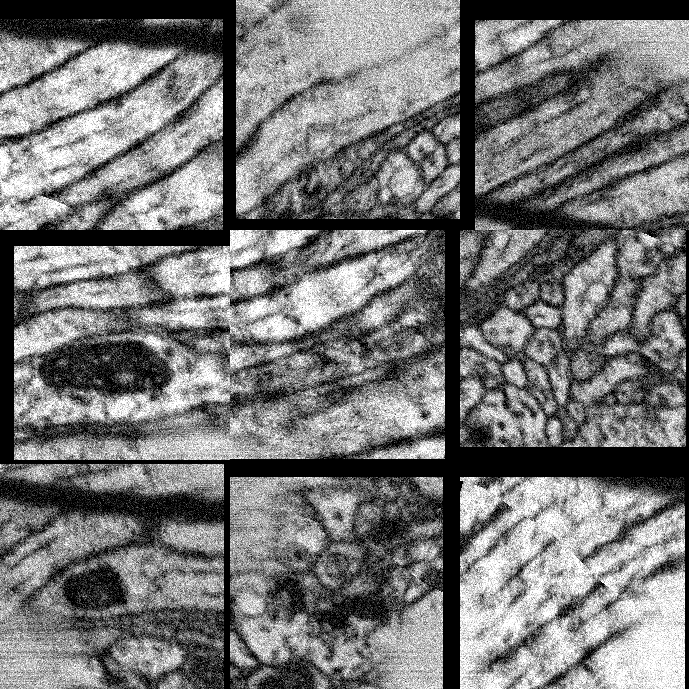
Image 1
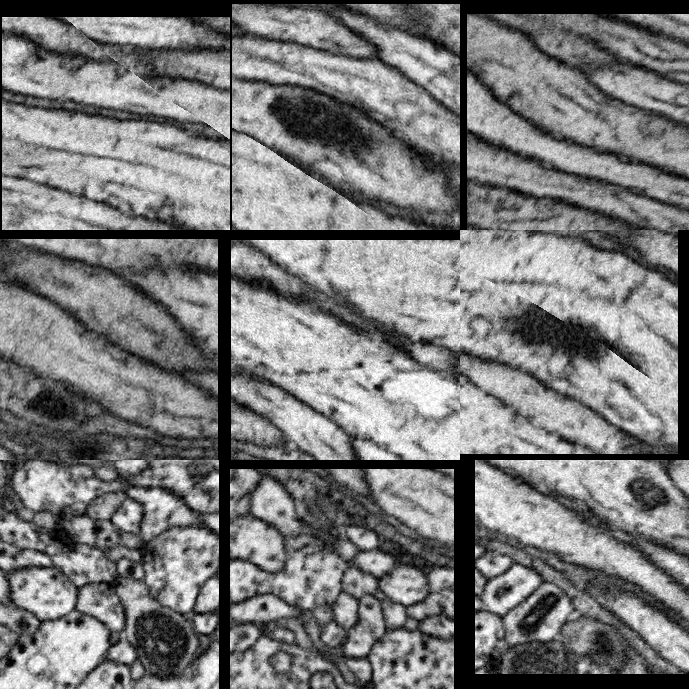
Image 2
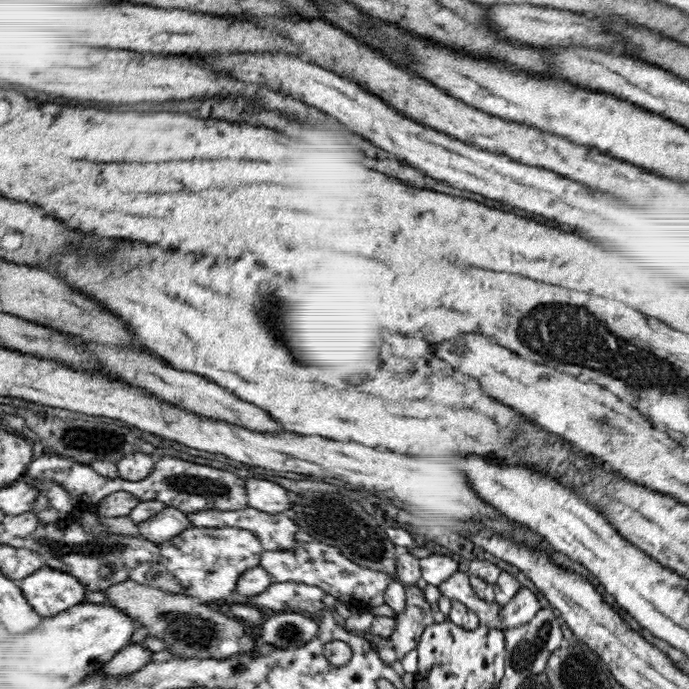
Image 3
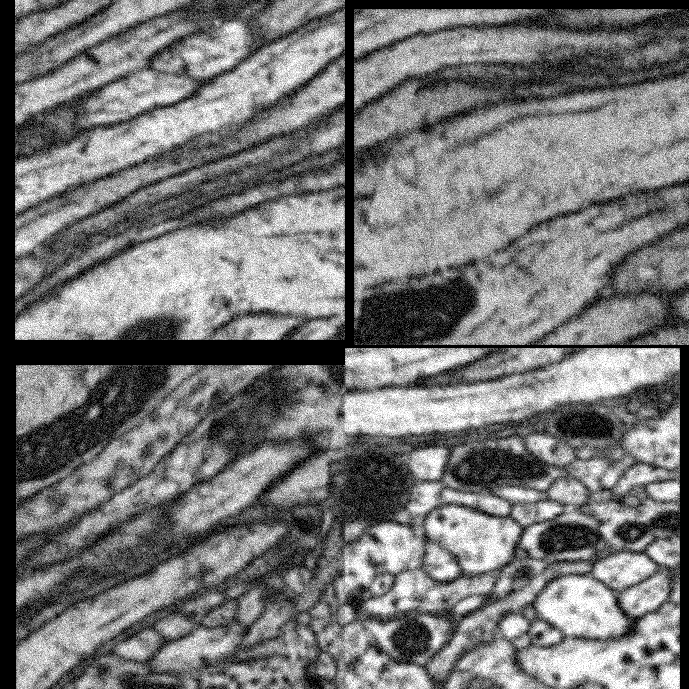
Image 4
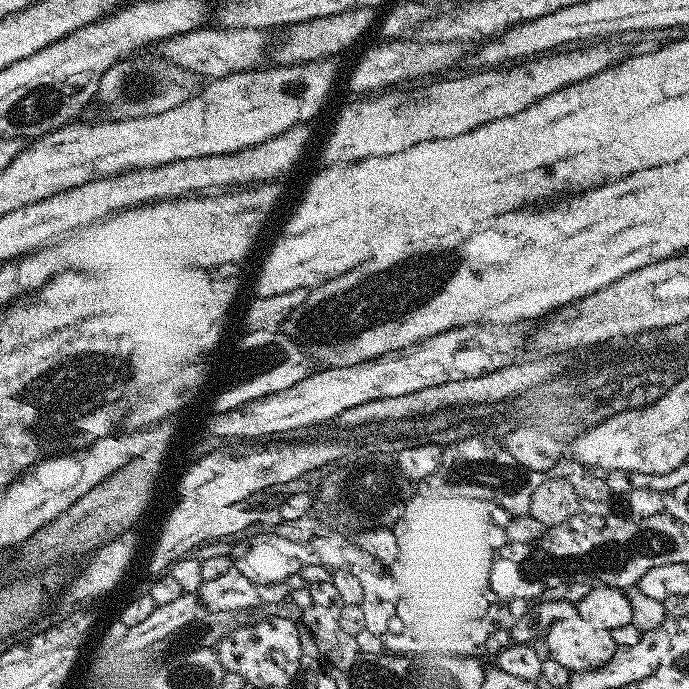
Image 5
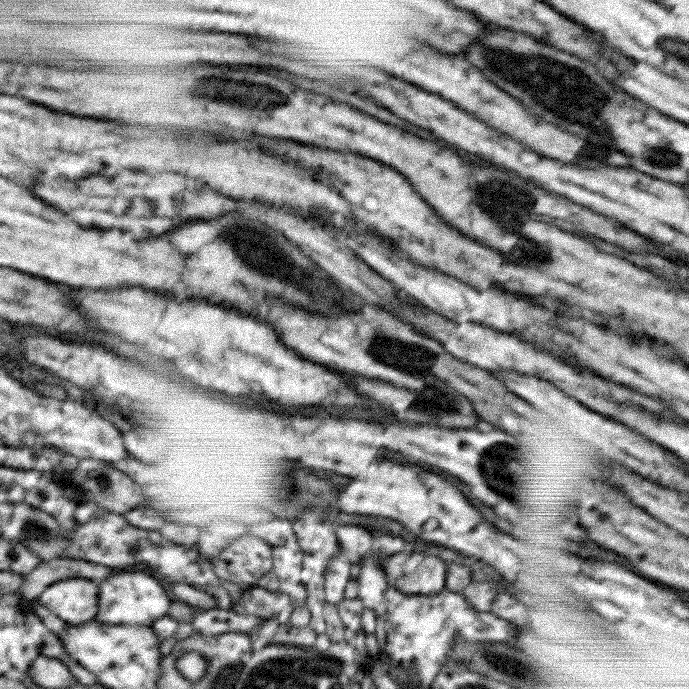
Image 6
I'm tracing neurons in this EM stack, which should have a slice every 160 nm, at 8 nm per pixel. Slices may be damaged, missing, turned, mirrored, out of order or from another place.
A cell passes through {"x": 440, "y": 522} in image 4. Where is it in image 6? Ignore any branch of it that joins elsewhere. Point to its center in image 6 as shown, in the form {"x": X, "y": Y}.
{"x": 217, "y": 533}

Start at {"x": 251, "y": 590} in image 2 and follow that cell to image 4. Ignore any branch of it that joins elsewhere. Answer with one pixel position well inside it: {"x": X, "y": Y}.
{"x": 389, "y": 548}

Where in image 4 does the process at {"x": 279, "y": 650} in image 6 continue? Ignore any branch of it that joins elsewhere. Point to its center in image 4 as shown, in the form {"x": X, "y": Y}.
{"x": 417, "y": 639}

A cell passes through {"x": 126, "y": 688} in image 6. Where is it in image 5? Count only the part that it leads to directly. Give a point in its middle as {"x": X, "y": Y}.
{"x": 631, "y": 663}

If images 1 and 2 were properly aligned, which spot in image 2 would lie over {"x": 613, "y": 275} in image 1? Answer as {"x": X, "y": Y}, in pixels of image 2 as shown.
{"x": 274, "y": 528}

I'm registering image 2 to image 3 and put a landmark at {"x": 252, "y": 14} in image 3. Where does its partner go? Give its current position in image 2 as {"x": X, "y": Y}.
{"x": 264, "y": 34}

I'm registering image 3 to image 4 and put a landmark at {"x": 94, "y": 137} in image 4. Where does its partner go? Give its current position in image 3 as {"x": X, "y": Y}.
{"x": 619, "y": 108}

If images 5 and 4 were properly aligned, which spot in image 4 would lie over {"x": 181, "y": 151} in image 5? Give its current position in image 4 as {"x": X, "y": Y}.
{"x": 191, "y": 162}

